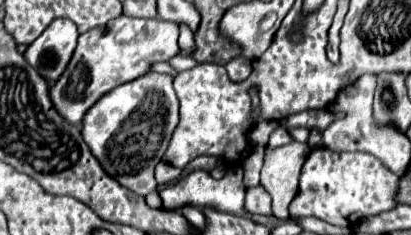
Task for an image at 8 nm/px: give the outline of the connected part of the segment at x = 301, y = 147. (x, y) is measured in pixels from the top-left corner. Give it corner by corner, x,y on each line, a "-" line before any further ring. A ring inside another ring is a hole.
297,141
284,145
279,154
265,154
261,186
271,194
272,212
279,219
289,217
289,204
299,190
299,172
306,158
306,143

